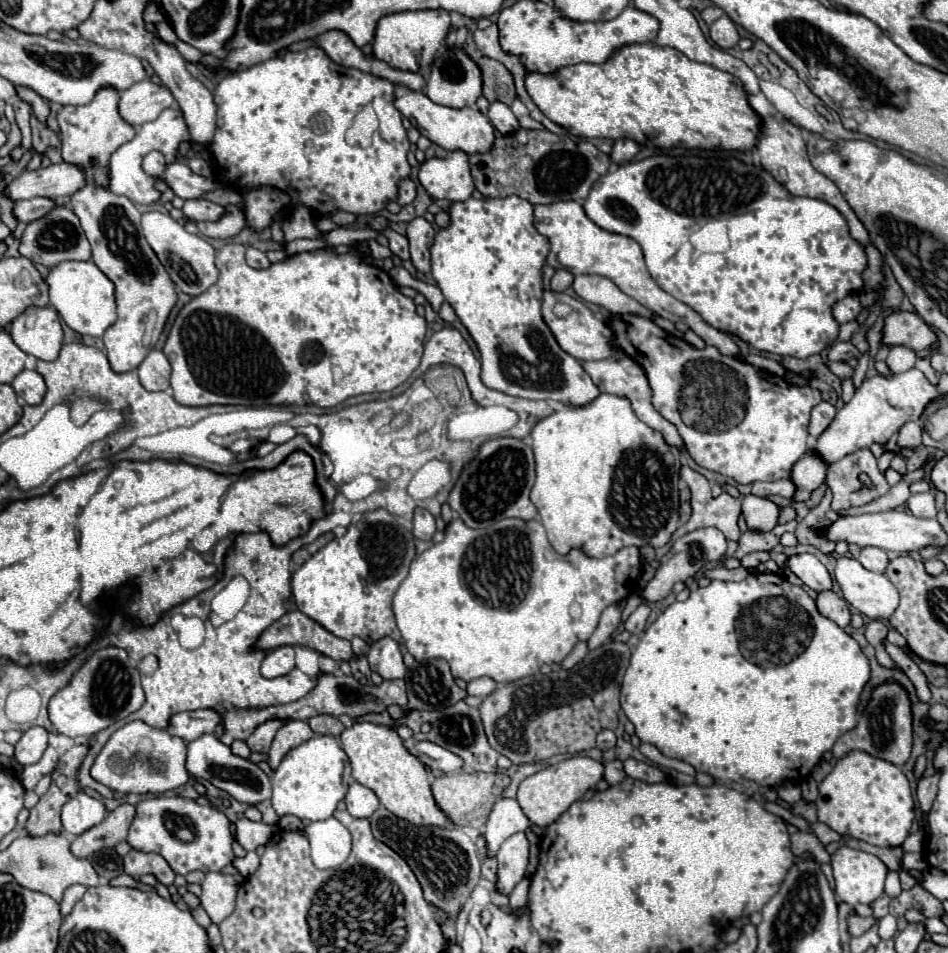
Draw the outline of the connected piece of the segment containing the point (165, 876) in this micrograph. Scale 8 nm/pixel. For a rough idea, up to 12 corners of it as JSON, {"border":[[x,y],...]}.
{"border":[[129,850],[125,872],[153,874],[165,886],[175,872],[161,854]]}

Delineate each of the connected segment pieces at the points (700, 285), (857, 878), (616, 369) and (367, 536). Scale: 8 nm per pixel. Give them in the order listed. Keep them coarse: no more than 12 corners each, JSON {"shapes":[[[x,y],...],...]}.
{"shapes":[[[737,158],[615,166],[583,202],[751,348],[807,358],[865,246]],[[839,848],[831,856],[835,894],[871,904],[887,866],[873,854]],[[633,358],[583,362],[601,392],[627,396],[639,420],[677,448],[683,440],[651,404],[651,386]],[[365,512],[293,572],[295,606],[339,638],[403,644],[391,600],[413,534]]]}

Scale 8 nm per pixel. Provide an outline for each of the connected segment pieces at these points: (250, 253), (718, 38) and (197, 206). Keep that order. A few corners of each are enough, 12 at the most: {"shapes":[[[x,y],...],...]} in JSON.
{"shapes":[[[247,248],[245,258],[253,268],[267,268],[271,264],[265,252]],[[729,16],[709,26],[711,40],[721,48],[739,42],[737,24]],[[185,200],[183,214],[193,220],[217,222],[225,206],[209,200]]]}

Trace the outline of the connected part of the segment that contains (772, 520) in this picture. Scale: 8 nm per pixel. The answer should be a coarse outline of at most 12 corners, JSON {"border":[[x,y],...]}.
{"border":[[743,496],[741,510],[751,530],[771,530],[779,518],[773,502]]}

